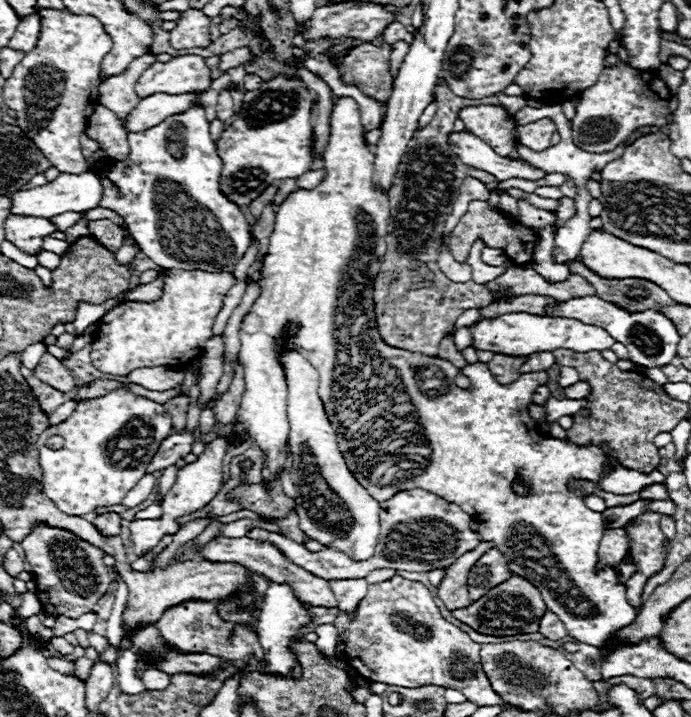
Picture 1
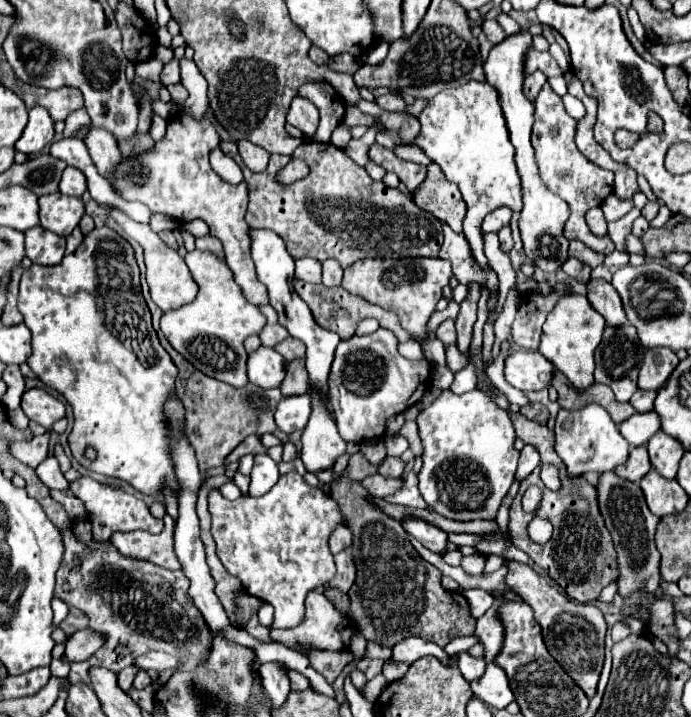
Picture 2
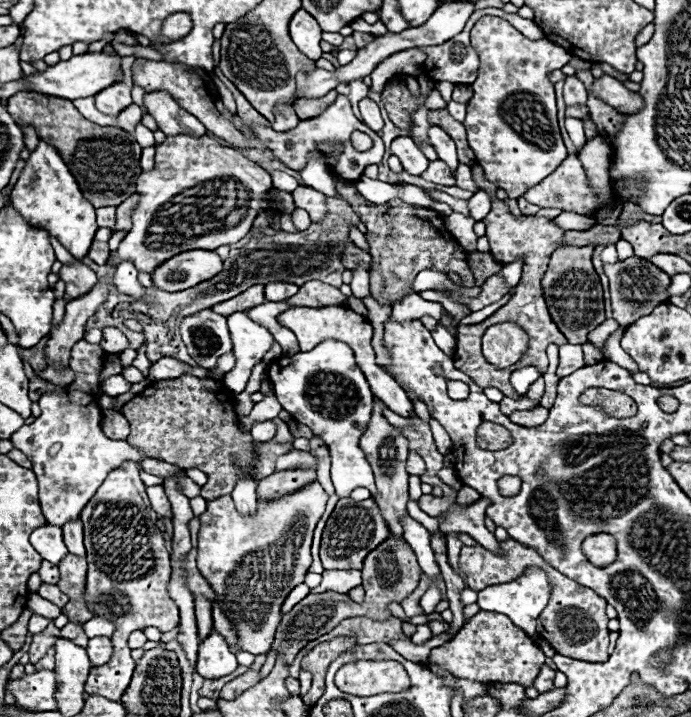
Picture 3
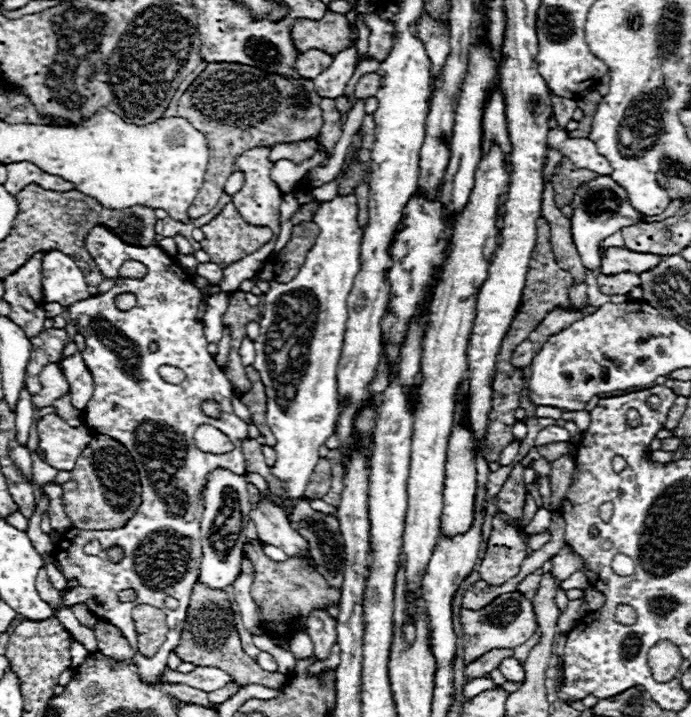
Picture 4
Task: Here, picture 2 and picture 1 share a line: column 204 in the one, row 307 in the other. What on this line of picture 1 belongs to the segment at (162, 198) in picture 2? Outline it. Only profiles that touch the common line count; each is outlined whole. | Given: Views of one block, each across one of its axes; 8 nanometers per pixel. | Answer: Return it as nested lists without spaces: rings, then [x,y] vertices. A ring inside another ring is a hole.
[[[168,270],[162,300],[154,304],[124,302],[100,320],[92,342],[92,364],[100,372],[116,376],[126,376],[142,366],[188,364],[212,338],[212,324],[232,284],[236,284],[236,278],[230,272],[212,274],[202,270]]]

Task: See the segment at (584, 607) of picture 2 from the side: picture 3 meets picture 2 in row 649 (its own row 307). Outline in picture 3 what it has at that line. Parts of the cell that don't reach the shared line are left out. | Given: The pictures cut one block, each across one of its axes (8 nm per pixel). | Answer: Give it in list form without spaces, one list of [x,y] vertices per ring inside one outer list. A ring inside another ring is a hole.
[[[594,244],[554,250],[548,262],[548,270],[542,276],[542,292],[548,304],[548,312],[570,344],[584,344],[588,340],[588,332],[606,320],[602,284],[596,270],[592,268],[592,250]]]

